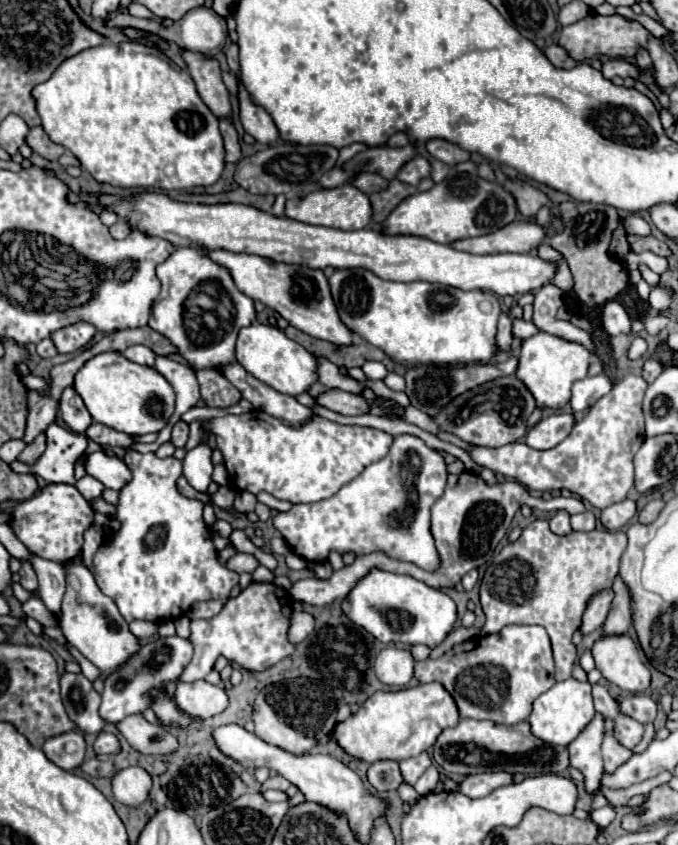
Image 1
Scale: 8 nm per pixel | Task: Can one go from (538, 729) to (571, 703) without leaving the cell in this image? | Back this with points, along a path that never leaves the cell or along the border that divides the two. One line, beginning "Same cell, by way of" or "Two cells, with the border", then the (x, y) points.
Same cell, by way of (538, 725)

